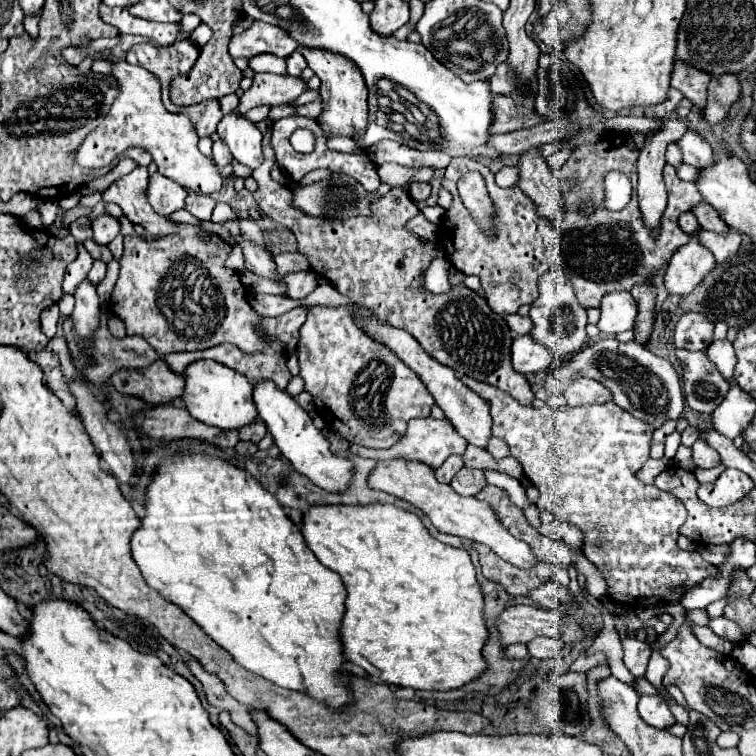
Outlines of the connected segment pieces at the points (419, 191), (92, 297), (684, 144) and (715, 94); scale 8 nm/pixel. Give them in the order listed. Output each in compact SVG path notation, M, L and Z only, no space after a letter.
M411 182L409 184L409 194L411 194L411 198L415 202L421 202L431 194L431 184L429 182L421 182L421 184L419 182Z
M83 280L77 290L75 290L75 310L71 314L71 318L75 320L75 330L79 332L79 336L89 338L91 332L97 328L99 324L99 298L97 298L97 290L95 284L91 280Z
M687 128L687 130L689 132L677 142L681 146L681 152L683 152L683 162L697 168L697 170L711 168L711 164L715 164L711 146L697 132L693 132L691 128Z
M723 74L723 76L715 76L709 82L709 98L707 98L707 106L705 106L705 120L711 124L721 122L729 108L733 106L733 102L739 96L739 82L735 74Z

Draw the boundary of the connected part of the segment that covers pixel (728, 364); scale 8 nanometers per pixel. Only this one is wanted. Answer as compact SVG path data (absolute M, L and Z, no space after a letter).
M729 340L711 342L711 346L707 348L707 356L711 362L715 362L715 366L719 368L723 378L727 378L727 380L733 378L733 368L737 364L737 358L733 352L733 344Z

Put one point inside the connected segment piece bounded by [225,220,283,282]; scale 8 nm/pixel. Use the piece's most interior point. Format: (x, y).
(257, 260)

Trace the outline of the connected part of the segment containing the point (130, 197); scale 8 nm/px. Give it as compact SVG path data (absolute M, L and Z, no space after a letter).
M137 166L131 174L119 178L113 182L105 192L105 202L117 202L123 210L123 214L133 222L145 226L147 234L151 236L167 236L175 232L175 226L169 218L159 216L151 210L147 204L147 184L149 184L149 172L147 168Z

